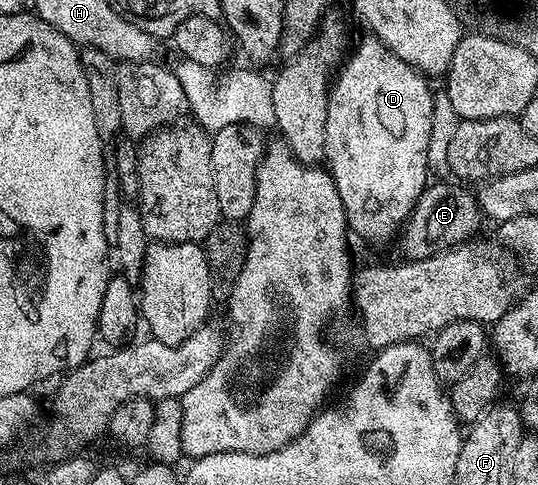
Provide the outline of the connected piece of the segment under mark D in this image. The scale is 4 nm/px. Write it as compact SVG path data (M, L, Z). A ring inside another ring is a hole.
M370 35L364 38L355 50L350 50L331 82L331 92L327 94L323 155L326 168L341 195L343 209L347 212L348 230L354 236L356 233L375 245L383 245L398 238L403 222L429 184L427 148L433 131L435 93L427 86L430 85L428 78L405 59L389 51L385 43Z

